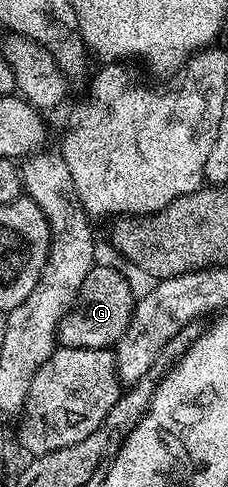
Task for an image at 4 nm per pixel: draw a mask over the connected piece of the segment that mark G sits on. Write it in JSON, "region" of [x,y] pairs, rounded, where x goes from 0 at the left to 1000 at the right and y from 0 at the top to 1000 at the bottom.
{"region":[[[421,542],[368,567],[368,583],[351,583],[351,600],[325,622],[276,645],[246,702],[254,710],[298,715],[421,715],[461,719],[518,708],[570,663],[588,639],[596,602],[570,589],[570,579],[518,554],[482,546]]]}

